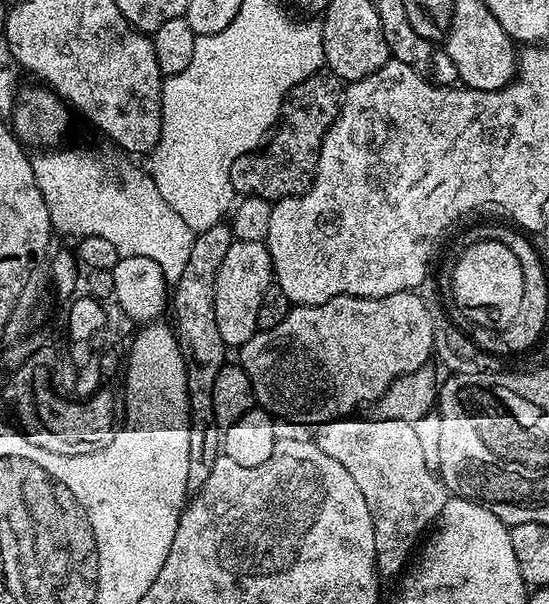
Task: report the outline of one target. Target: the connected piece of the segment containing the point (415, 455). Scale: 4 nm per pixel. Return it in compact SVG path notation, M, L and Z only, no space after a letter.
M337 418L319 425L315 429L314 442L324 454L330 454L334 462L346 466L358 490L362 490L366 506L370 506L376 566L381 577L399 577L417 551L422 537L439 520L450 493L434 468L426 464L413 423L381 418L356 419Z

